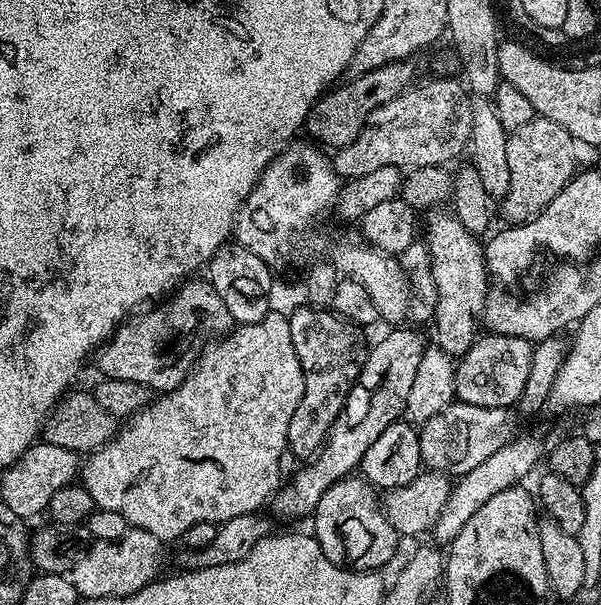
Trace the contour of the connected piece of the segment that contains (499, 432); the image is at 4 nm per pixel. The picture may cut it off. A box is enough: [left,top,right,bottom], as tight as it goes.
[418,400,516,479]

